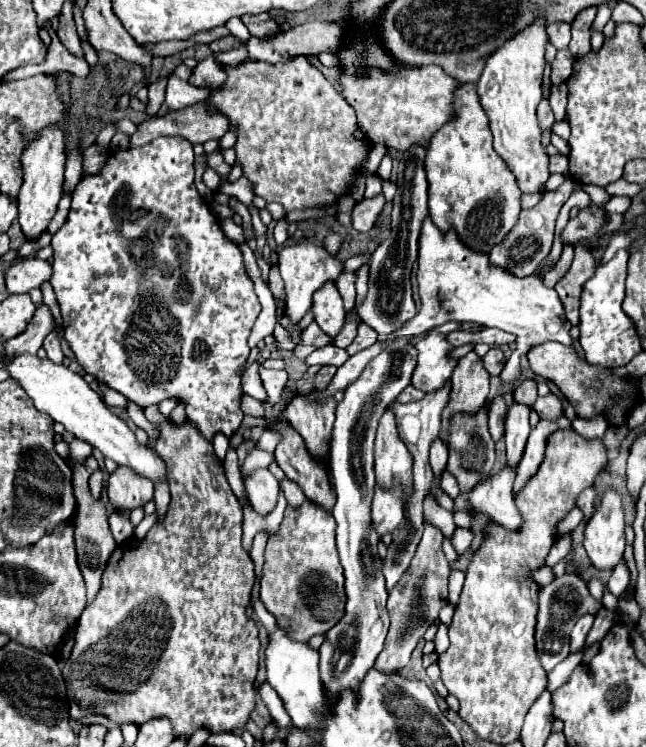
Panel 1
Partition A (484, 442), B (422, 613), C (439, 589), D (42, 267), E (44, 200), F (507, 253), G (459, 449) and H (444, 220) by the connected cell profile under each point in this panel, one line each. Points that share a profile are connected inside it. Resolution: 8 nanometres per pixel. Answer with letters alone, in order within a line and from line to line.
A G
B C
D
E
F
H

